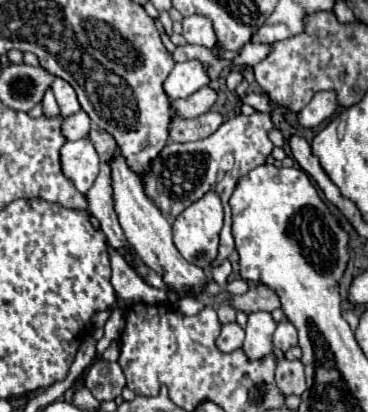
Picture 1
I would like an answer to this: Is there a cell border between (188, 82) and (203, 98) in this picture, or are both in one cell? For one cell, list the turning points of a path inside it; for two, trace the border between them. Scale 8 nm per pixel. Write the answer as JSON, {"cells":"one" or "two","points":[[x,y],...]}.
{"cells":"two","points":[[171,100],[189,97],[190,95],[196,93],[198,89],[202,89],[202,87],[208,86]]}

